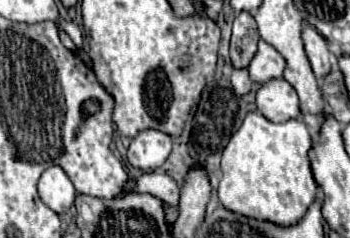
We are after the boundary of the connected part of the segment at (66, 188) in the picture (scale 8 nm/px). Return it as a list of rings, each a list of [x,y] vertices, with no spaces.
[[[49,167],[39,179],[39,197],[55,213],[67,213],[75,201],[75,189],[61,167]]]

